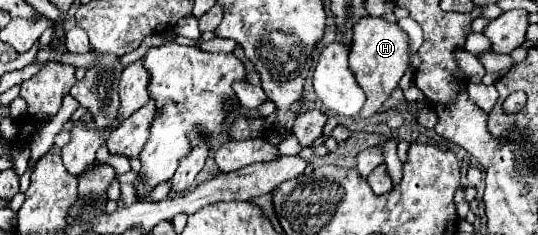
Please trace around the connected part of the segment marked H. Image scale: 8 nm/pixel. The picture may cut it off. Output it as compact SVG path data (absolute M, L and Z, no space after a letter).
M361 18L353 26L353 46L349 52L349 68L355 74L359 86L367 94L367 102L363 110L355 116L355 120L365 120L373 116L379 106L389 98L389 94L399 86L399 80L409 68L409 38L407 34L395 24L385 18Z

